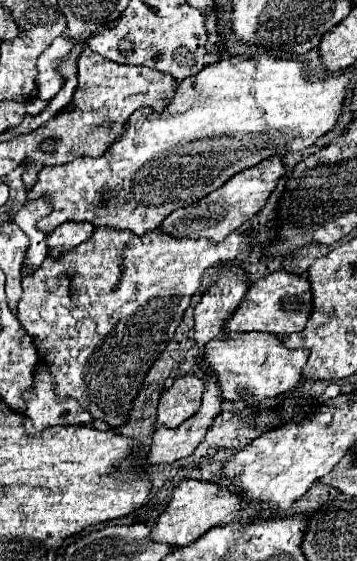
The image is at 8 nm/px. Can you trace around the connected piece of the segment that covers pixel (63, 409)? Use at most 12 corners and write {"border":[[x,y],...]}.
{"border":[[45,361],[23,395],[35,429],[83,425],[91,415],[77,401],[55,397]]}

